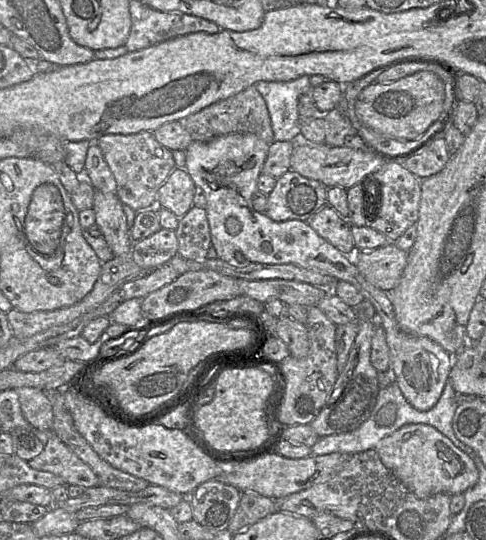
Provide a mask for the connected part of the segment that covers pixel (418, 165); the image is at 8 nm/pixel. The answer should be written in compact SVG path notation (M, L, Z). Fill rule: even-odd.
M439 131L429 144L401 163L415 176L427 178L440 172L449 158L446 141Z

